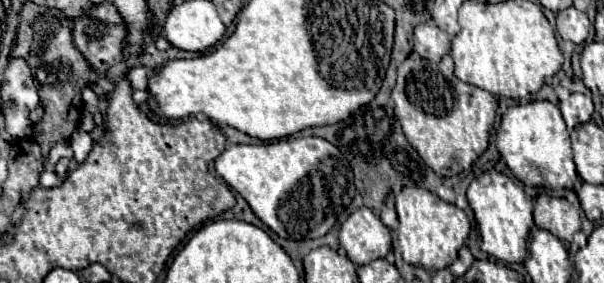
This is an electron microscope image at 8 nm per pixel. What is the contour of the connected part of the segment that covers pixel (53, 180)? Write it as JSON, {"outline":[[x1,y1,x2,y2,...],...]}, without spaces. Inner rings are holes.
{"outline":[[45,169,41,173,41,181,39,183,41,183,41,187,57,187,57,185,61,185,61,177,55,171]]}

